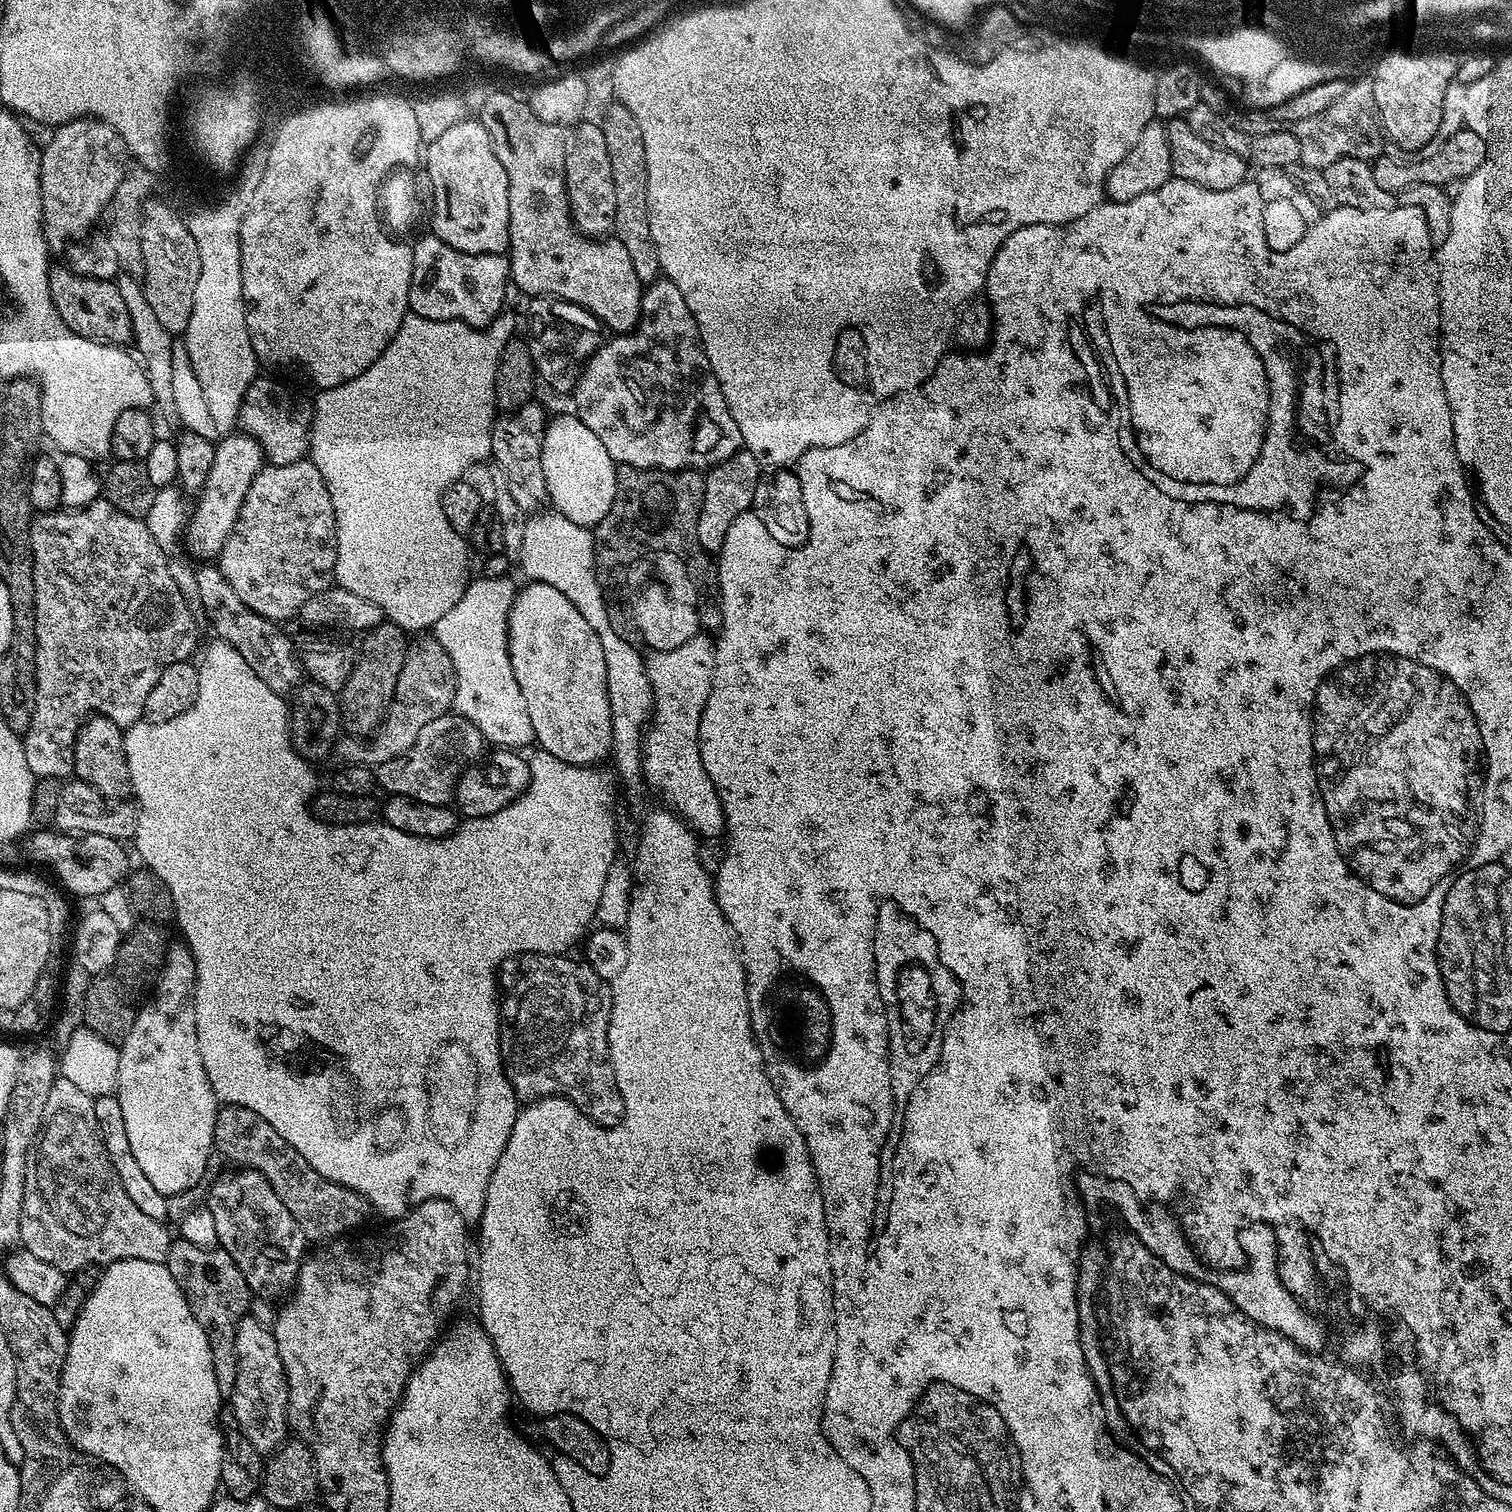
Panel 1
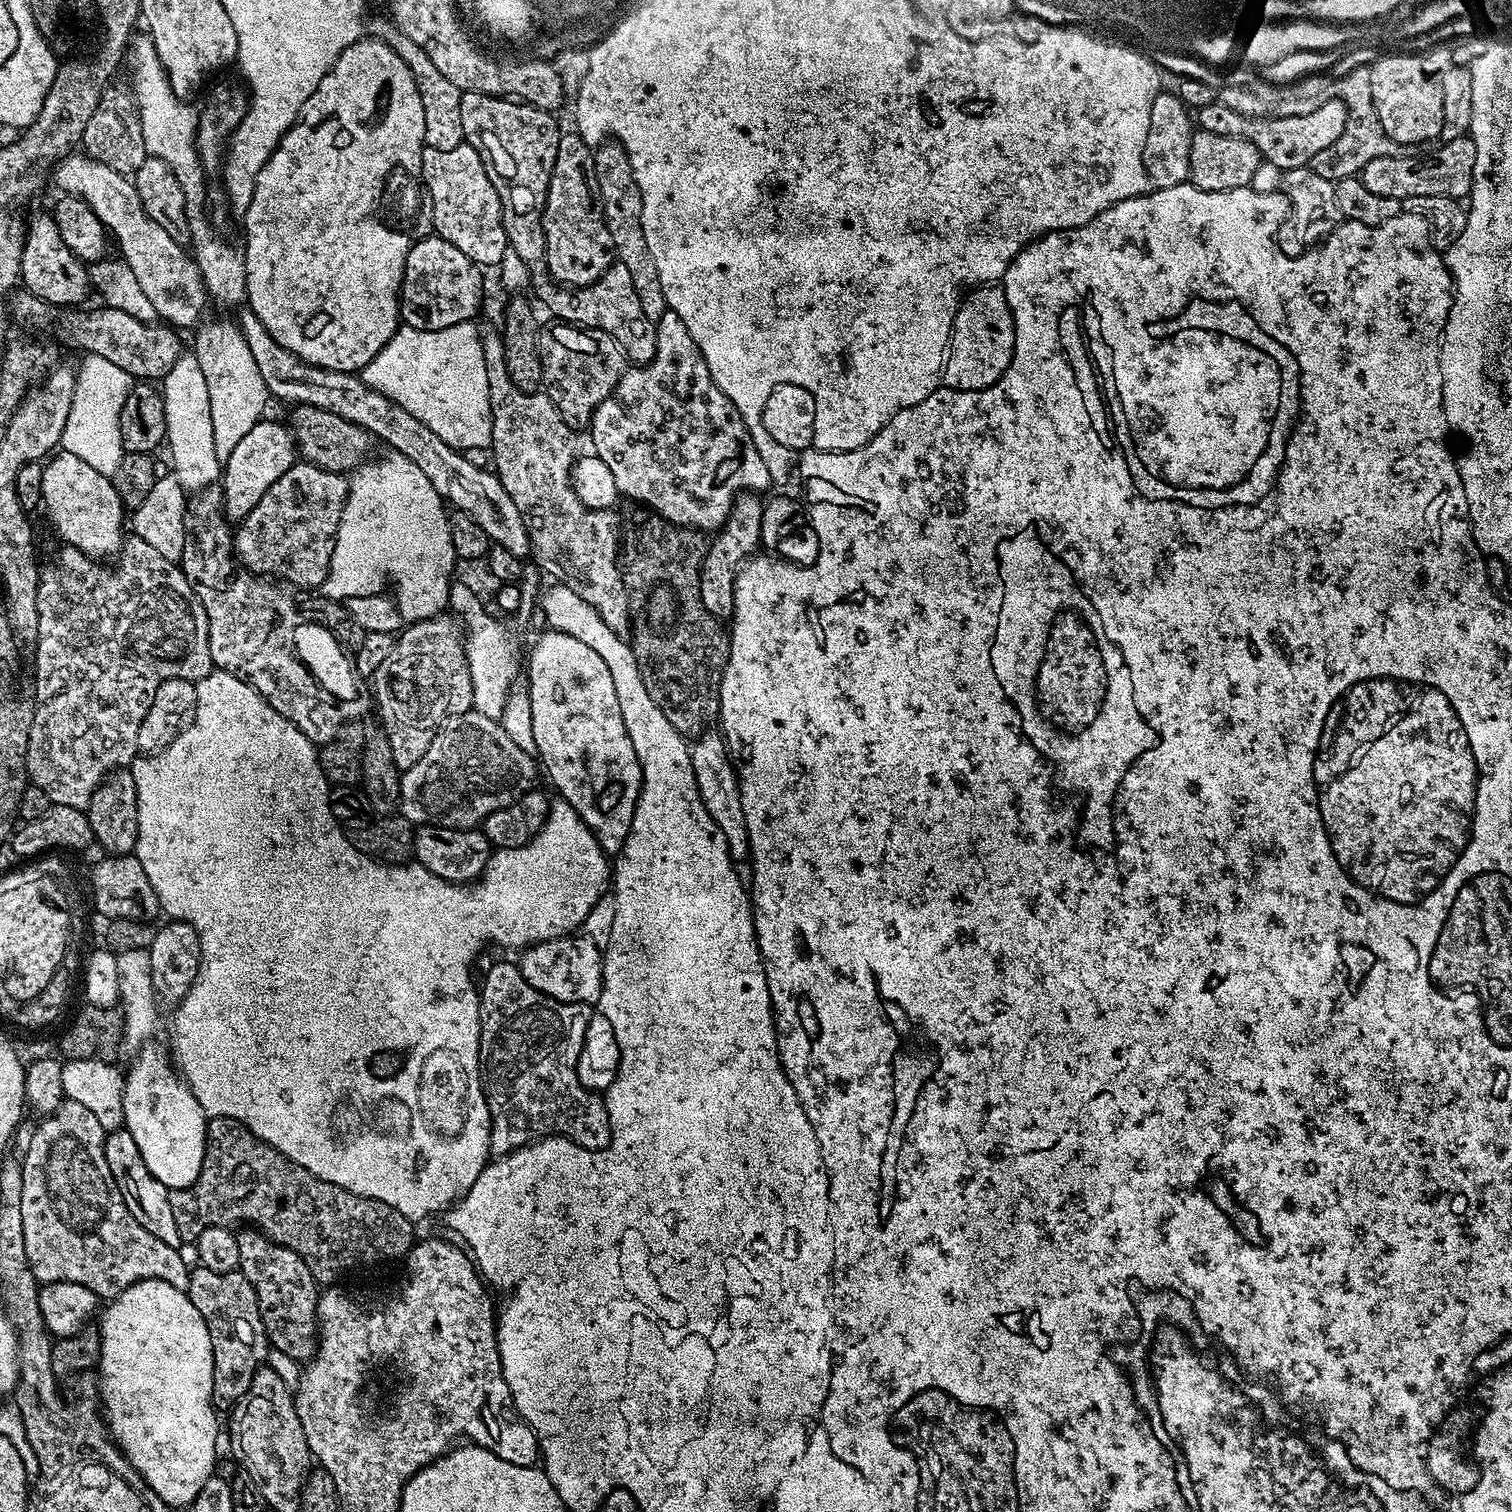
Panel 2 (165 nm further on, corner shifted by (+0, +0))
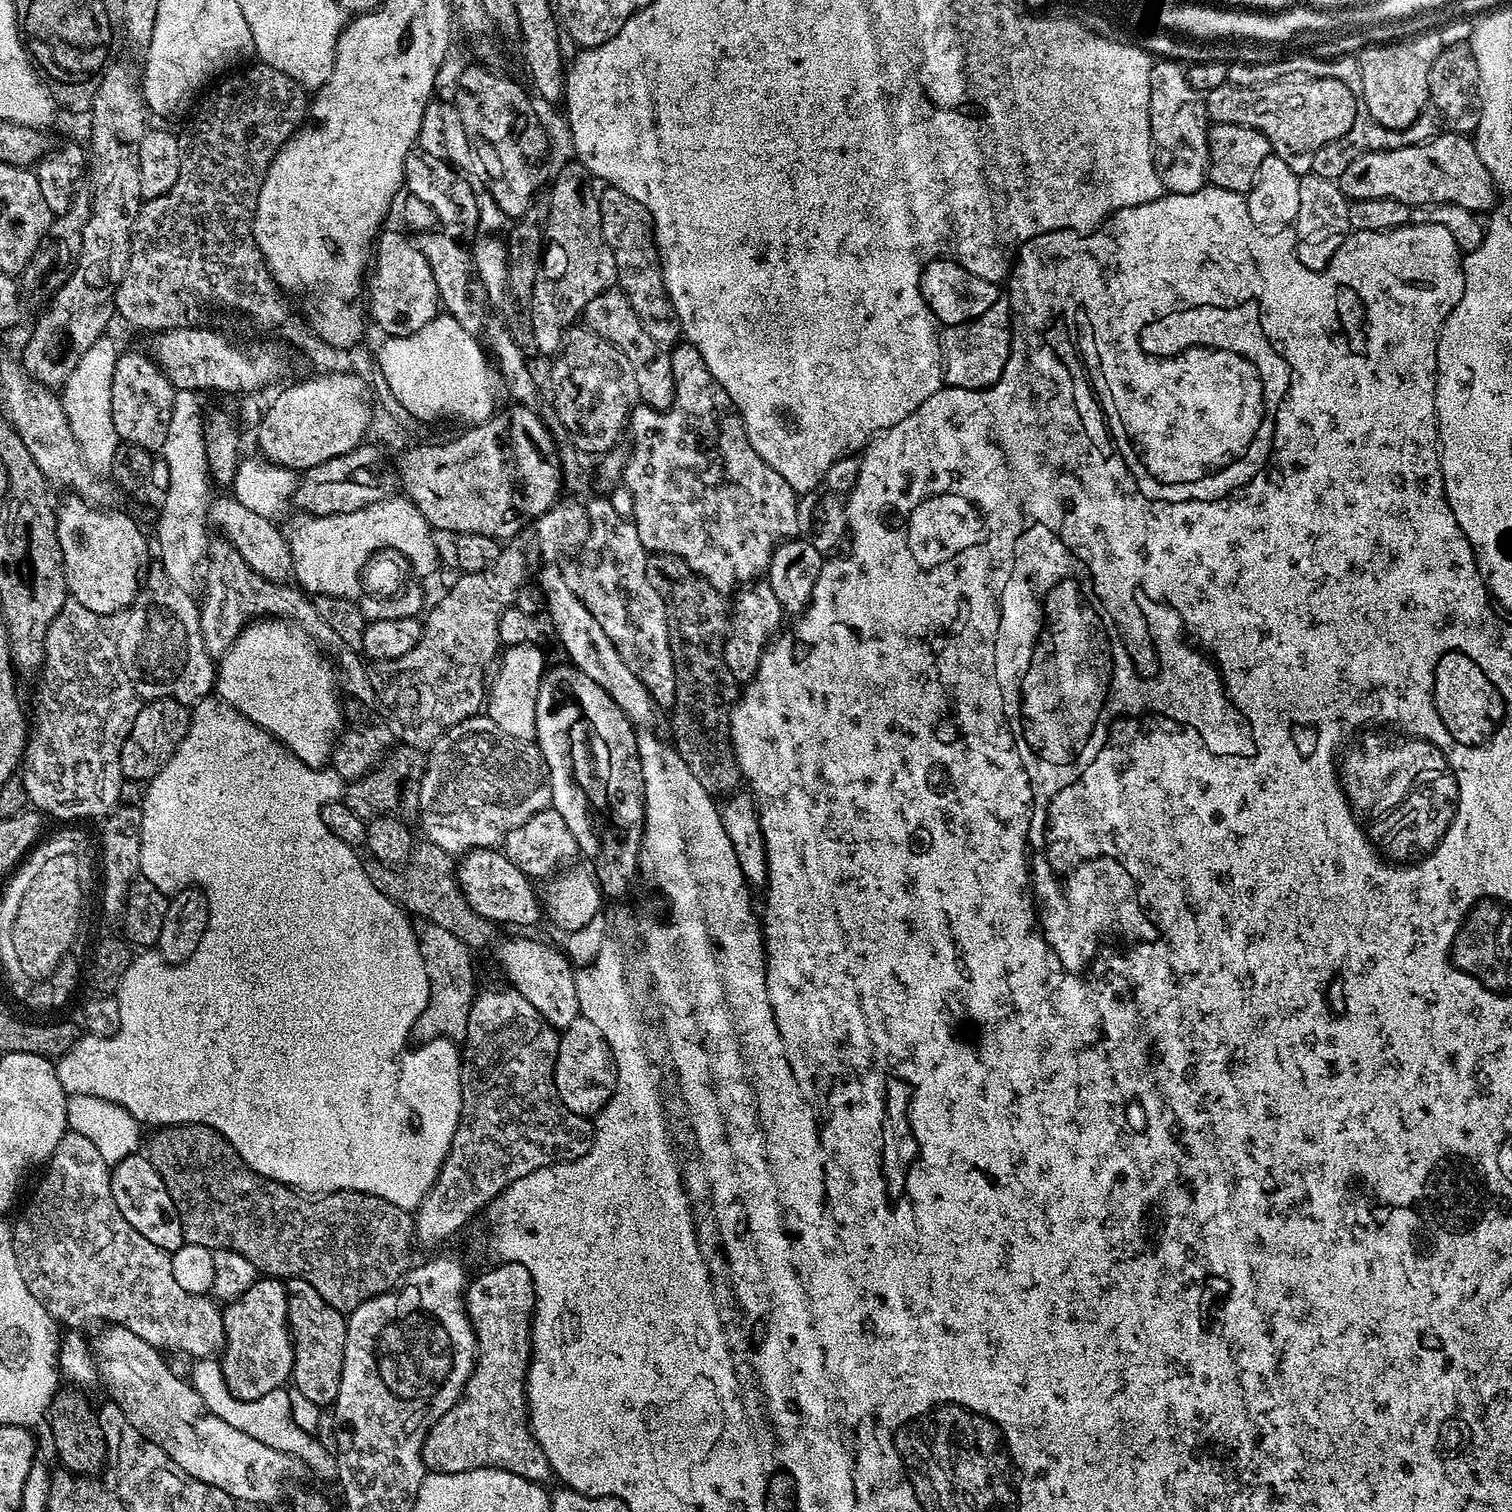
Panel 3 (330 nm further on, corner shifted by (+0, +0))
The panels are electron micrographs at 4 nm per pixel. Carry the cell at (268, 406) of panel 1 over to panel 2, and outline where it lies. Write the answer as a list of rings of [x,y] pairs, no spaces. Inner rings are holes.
[[[299,404],[293,407],[290,426],[295,434],[297,453],[305,463],[312,463],[320,469],[351,474],[373,455],[372,433],[360,428],[346,418],[338,418],[338,414],[331,414],[328,410],[321,410],[309,404]]]

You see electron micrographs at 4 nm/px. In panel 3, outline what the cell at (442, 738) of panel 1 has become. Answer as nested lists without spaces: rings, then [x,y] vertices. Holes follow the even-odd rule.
[[[486,714],[466,718],[443,732],[427,753],[422,771],[423,839],[453,854],[503,845],[510,830],[552,803],[552,780],[539,744],[506,734]]]

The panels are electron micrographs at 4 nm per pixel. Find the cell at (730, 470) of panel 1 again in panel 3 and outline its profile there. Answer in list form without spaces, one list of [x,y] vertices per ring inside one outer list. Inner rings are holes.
[[[764,578],[741,587],[735,596],[733,604],[732,601],[730,604],[729,632],[724,640],[723,658],[737,683],[745,684],[755,676],[765,648],[780,630],[778,628],[784,618],[784,611],[774,590],[770,590],[767,579]]]

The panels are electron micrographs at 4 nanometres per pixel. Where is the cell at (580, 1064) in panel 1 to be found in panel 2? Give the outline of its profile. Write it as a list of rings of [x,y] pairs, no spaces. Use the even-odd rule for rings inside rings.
[[[496,964],[484,976],[484,984],[479,985],[480,994],[480,1075],[484,1081],[484,1097],[490,1110],[490,1153],[493,1157],[499,1158],[508,1156],[514,1150],[525,1148],[535,1140],[542,1140],[546,1136],[565,1136],[567,1140],[572,1140],[576,1144],[581,1144],[584,1148],[593,1150],[603,1150],[612,1142],[612,1127],[608,1111],[604,1105],[604,1096],[597,1094],[588,1088],[584,1088],[579,1081],[576,1067],[579,1062],[579,1055],[582,1054],[583,1040],[586,1038],[586,1028],[590,1017],[590,1008],[586,1004],[567,1004],[558,1002],[530,986],[526,978],[522,978],[519,967],[512,964]]]

